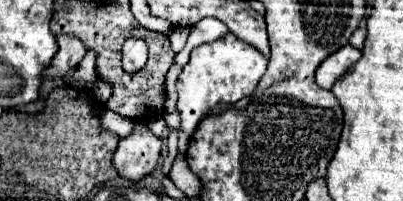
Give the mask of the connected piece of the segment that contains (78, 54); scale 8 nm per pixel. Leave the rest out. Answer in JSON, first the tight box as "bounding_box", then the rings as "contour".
{"bounding_box":[44,34,86,78],"contour":[[[60,34],[56,36],[58,40],[58,54],[54,56],[52,64],[48,66],[44,78],[54,78],[54,76],[66,76],[68,72],[72,72],[78,62],[84,58],[86,54],[86,48],[82,46],[82,42],[76,38],[76,36],[70,36],[70,34]]]}

